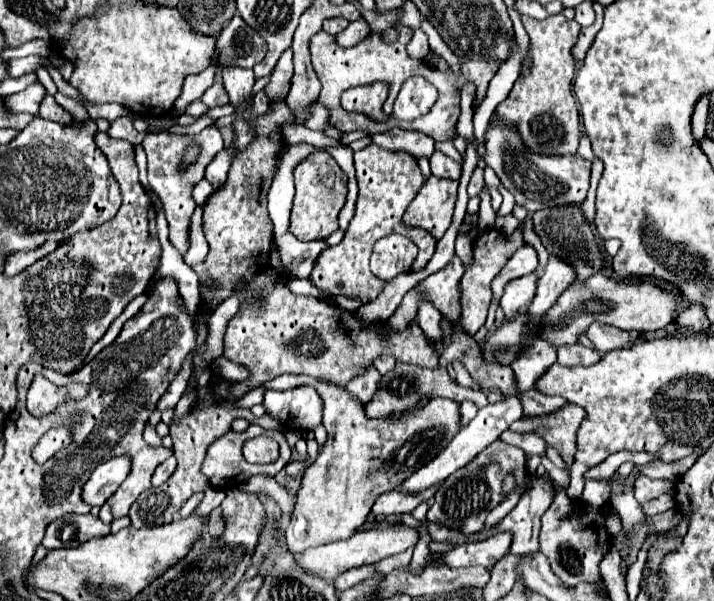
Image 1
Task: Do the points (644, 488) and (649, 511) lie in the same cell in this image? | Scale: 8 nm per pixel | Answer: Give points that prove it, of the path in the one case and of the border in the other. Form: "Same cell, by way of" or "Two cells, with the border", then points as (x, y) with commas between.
Two cells, with the border (639, 504), (650, 502), (664, 494), (673, 495)

